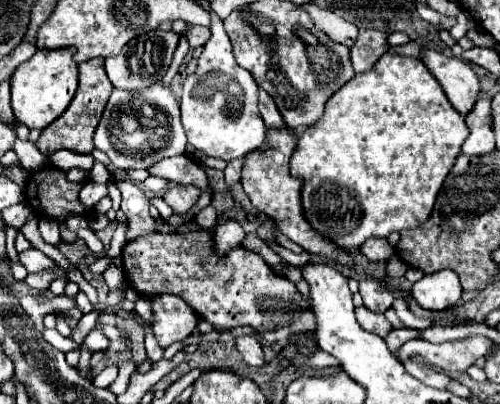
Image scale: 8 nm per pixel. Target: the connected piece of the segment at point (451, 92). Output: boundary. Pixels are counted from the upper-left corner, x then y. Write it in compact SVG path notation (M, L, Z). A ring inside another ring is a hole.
M429 48L423 50L421 60L437 76L439 84L443 86L443 90L445 90L447 98L451 100L451 104L455 106L455 110L459 114L467 116L471 112L471 108L475 106L479 92L481 92L479 78L471 70L471 66L467 62L463 62L461 58L451 58L441 52L431 52Z

